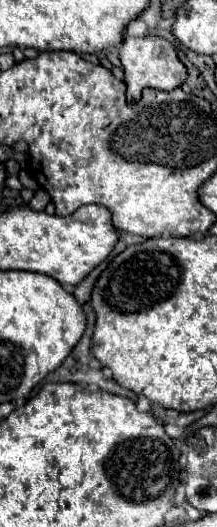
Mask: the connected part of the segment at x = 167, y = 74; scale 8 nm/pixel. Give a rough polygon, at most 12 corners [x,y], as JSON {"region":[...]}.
{"region":[[126,36],[120,60],[132,106],[144,88],[174,90],[188,78],[174,46]]}

